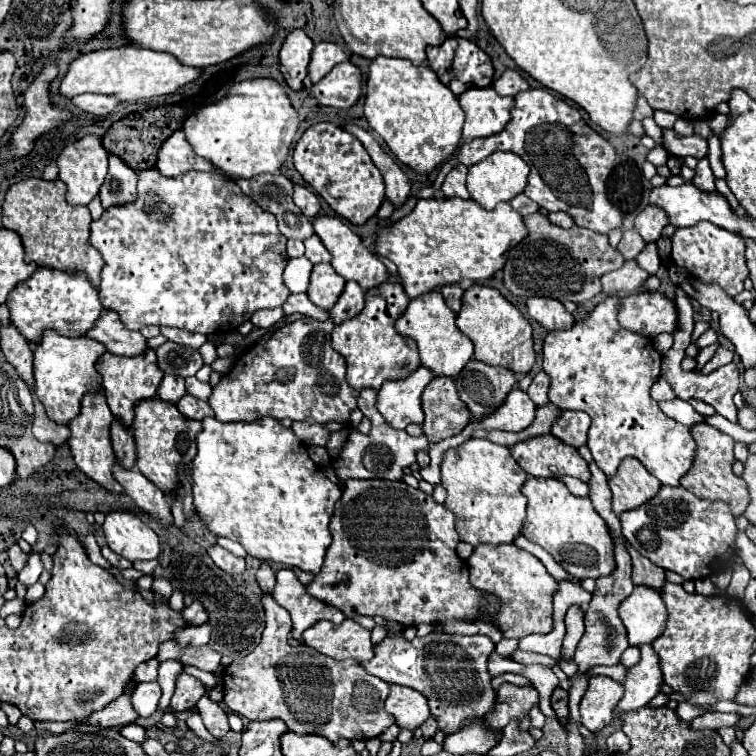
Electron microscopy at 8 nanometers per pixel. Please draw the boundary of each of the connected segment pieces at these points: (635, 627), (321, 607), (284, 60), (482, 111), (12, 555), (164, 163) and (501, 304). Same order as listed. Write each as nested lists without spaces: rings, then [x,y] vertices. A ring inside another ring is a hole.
[[[635,587],[633,595],[625,599],[619,607],[623,625],[627,627],[627,637],[631,645],[651,643],[663,633],[667,621],[665,603],[653,587]]]
[[[291,569],[277,571],[277,585],[273,589],[273,597],[281,607],[285,607],[291,613],[293,619],[291,635],[297,641],[301,641],[301,633],[307,627],[321,619],[327,619],[331,623],[341,623],[345,619],[345,615],[341,615],[337,607],[329,607],[327,603],[313,599]]]
[[[295,29],[285,37],[281,53],[279,53],[279,65],[281,65],[281,73],[287,81],[287,85],[291,89],[303,87],[311,49],[313,49],[313,41],[303,29]]]
[[[471,87],[459,95],[459,103],[465,111],[463,141],[471,141],[505,129],[513,97],[501,97],[491,87]]]
[[[13,545],[7,553],[9,553],[9,563],[11,563],[11,567],[19,573],[19,571],[25,567],[25,563],[27,563],[29,553],[21,551],[21,547],[19,547],[19,545]]]
[[[175,131],[163,145],[161,151],[157,155],[157,169],[167,175],[183,175],[191,169],[195,171],[211,171],[217,173],[221,177],[227,177],[223,171],[217,171],[217,167],[213,167],[213,163],[209,163],[207,159],[201,159],[195,155],[195,151],[189,147],[189,141],[185,139],[183,131]]]
[[[473,283],[463,293],[463,305],[457,315],[457,327],[475,345],[475,357],[487,365],[507,367],[515,373],[529,373],[535,363],[531,325],[523,313],[511,305],[495,287]]]

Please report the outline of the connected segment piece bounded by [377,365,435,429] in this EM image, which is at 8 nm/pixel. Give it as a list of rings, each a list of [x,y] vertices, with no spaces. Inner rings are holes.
[[[417,367],[405,379],[385,383],[377,393],[377,409],[395,429],[405,429],[409,423],[423,423],[421,393],[435,375],[425,367]]]

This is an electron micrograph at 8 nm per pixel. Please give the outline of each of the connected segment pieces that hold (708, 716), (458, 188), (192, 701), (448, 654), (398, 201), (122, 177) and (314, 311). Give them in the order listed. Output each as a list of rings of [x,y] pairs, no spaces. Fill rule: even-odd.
[[[711,711],[711,713],[705,713],[705,715],[695,717],[689,725],[691,725],[693,729],[697,729],[697,731],[703,731],[703,729],[713,729],[713,731],[717,731],[717,729],[721,729],[721,727],[731,727],[731,725],[735,725],[737,721],[739,721],[737,715]]]
[[[457,165],[453,167],[445,181],[443,181],[443,193],[447,197],[461,197],[461,199],[469,199],[469,193],[467,193],[467,187],[465,187],[465,177],[467,177],[467,167],[465,165]]]
[[[181,673],[177,677],[175,695],[171,699],[171,711],[179,713],[179,711],[193,709],[203,693],[205,693],[205,687],[203,687],[203,683],[199,679],[195,679],[195,677],[187,675],[187,673]]]
[[[429,633],[425,637],[415,637],[413,641],[401,635],[387,635],[375,645],[375,657],[369,663],[361,663],[371,675],[405,687],[413,687],[429,699],[431,713],[439,721],[439,729],[453,733],[461,729],[467,719],[481,719],[495,701],[495,691],[491,689],[491,677],[487,673],[487,659],[495,651],[495,643],[487,635],[449,635],[449,633]]]
[[[345,125],[345,131],[349,131],[351,135],[355,135],[367,149],[367,153],[371,155],[375,167],[381,171],[383,179],[385,179],[385,195],[387,199],[393,203],[393,205],[403,205],[407,195],[409,195],[409,189],[411,189],[411,183],[407,179],[407,175],[401,171],[401,167],[381,149],[381,145],[373,139],[373,135],[357,125]]]
[[[109,155],[109,173],[99,191],[103,207],[121,205],[135,201],[137,197],[137,173],[131,167],[125,167],[117,155]]]
[[[299,293],[299,295],[289,295],[289,299],[285,301],[283,305],[283,311],[287,315],[291,313],[301,313],[301,315],[307,315],[307,317],[313,317],[313,319],[319,319],[319,321],[327,321],[331,319],[331,315],[319,307],[315,307],[305,293]]]

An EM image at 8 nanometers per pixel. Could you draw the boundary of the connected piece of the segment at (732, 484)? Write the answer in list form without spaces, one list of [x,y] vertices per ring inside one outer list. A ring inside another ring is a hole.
[[[699,423],[691,427],[691,435],[697,443],[697,455],[693,461],[693,467],[681,477],[681,487],[685,487],[687,491],[691,491],[693,495],[701,497],[701,499],[709,499],[709,501],[723,501],[729,505],[731,513],[735,517],[739,517],[747,503],[749,503],[749,495],[747,495],[747,485],[743,483],[743,479],[735,477],[731,467],[735,463],[735,455],[733,455],[733,447],[735,441],[721,433],[719,429],[707,425],[707,423]]]

